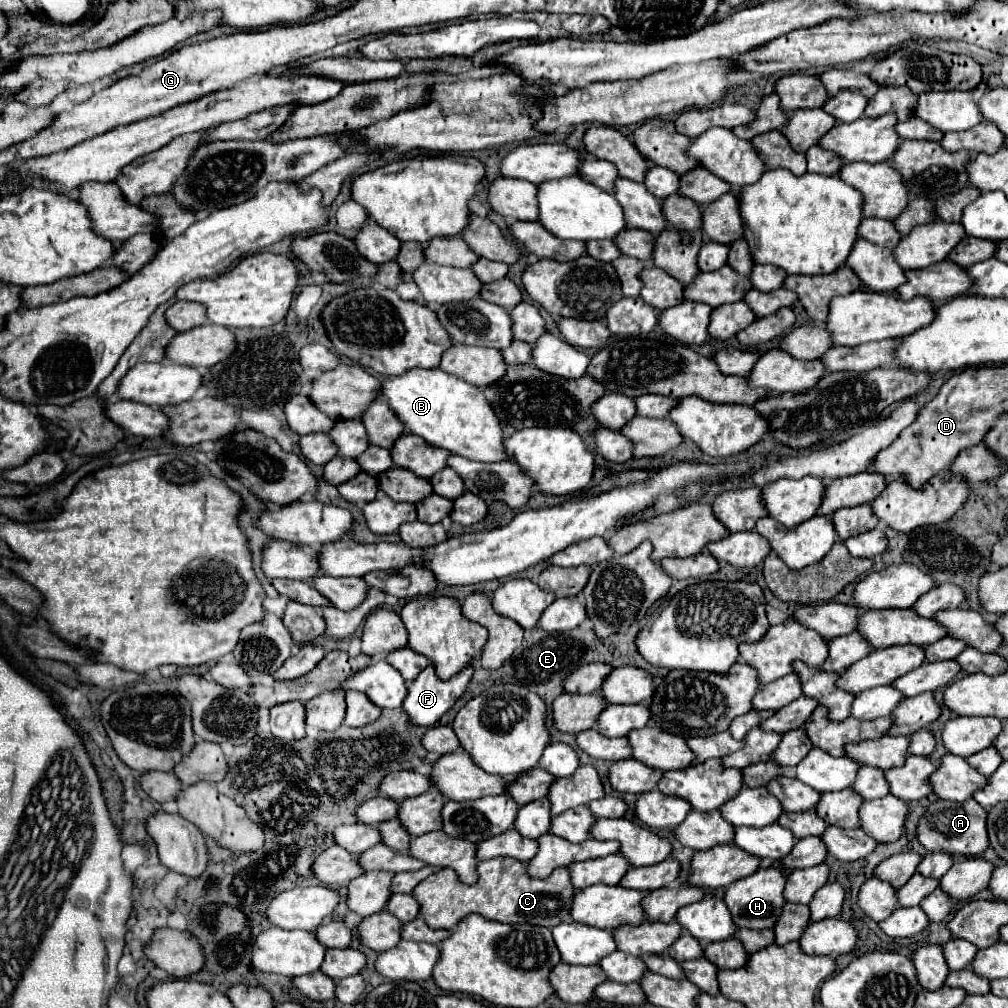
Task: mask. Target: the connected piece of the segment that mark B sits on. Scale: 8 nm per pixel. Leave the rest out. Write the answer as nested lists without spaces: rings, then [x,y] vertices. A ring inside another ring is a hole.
[[[413,368],[407,374],[391,376],[381,384],[381,398],[395,410],[407,432],[425,438],[431,446],[445,448],[451,454],[477,462],[507,460],[503,448],[503,426],[497,414],[493,414],[489,402],[485,402],[483,390],[443,372],[441,368]]]

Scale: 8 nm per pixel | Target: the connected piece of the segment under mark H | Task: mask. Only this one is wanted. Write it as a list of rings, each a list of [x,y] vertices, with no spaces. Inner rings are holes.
[[[761,868],[755,874],[733,882],[725,892],[725,902],[733,914],[735,924],[739,928],[749,928],[749,930],[773,928],[785,906],[783,888],[785,888],[785,872],[779,868]]]

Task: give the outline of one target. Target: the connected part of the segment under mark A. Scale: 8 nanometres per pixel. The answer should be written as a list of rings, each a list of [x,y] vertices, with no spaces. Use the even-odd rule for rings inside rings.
[[[973,798],[965,802],[937,800],[927,808],[923,818],[919,820],[919,826],[917,826],[919,842],[929,852],[947,852],[947,854],[957,854],[957,856],[981,856],[989,848],[985,818],[987,818],[987,808],[979,806],[977,800]]]

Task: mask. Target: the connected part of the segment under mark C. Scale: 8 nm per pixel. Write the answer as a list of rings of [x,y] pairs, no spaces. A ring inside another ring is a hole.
[[[493,858],[479,862],[479,882],[469,886],[461,884],[457,874],[449,868],[443,868],[421,882],[413,896],[421,904],[421,916],[431,928],[451,930],[467,914],[481,914],[489,920],[519,924],[531,922],[535,926],[553,928],[561,922],[569,922],[569,906],[573,904],[575,888],[569,878],[569,868],[557,868],[549,878],[529,878],[525,874],[525,864],[515,858]]]

